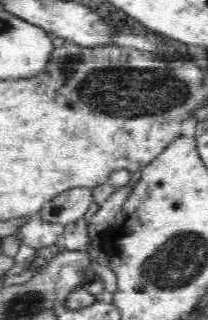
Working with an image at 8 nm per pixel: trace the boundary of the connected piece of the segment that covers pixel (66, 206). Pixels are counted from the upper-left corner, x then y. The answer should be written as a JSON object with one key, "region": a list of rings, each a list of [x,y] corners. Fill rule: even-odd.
{"region":[[[85,186],[68,188],[46,202],[38,215],[45,221],[69,224],[79,220],[94,203],[93,189]]]}

